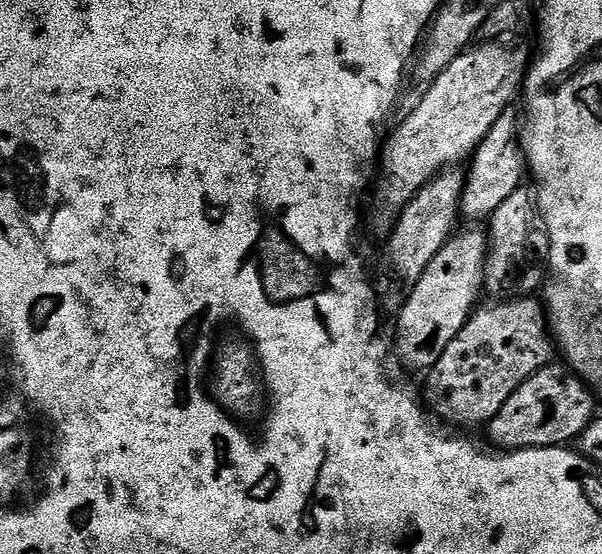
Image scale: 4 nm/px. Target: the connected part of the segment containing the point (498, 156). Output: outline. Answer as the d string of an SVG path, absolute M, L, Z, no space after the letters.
M506 110L488 129L488 137L480 141L478 148L474 150L472 158L469 160L468 168L465 172L466 184L462 190L461 214L470 219L489 220L490 215L512 193L520 186L523 186L524 176L527 174L526 157L522 153L522 144L520 142L520 119L513 115L513 110Z

